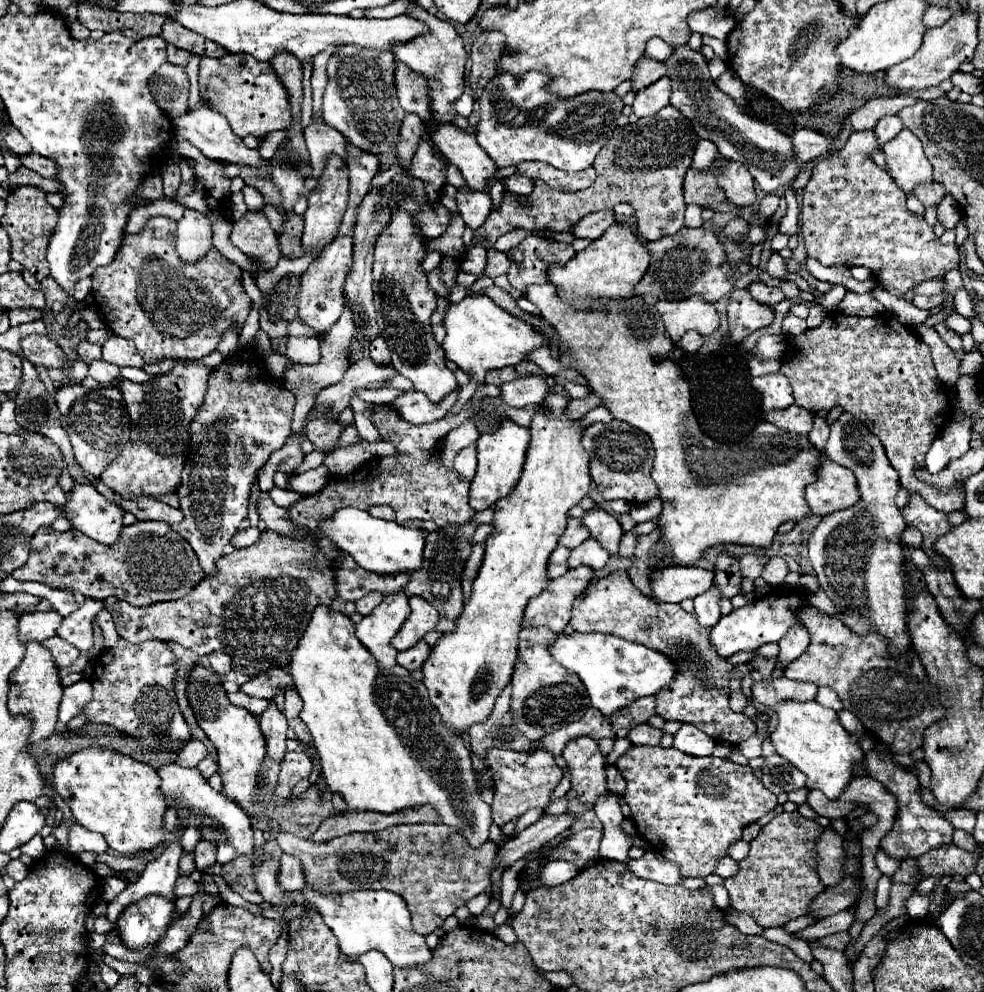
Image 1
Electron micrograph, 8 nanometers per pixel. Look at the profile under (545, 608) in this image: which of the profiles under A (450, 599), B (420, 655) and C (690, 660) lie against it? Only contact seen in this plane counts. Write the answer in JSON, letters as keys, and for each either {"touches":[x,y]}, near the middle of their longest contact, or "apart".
{"A":"apart","B":"apart","C":{"touches":[575,599]}}

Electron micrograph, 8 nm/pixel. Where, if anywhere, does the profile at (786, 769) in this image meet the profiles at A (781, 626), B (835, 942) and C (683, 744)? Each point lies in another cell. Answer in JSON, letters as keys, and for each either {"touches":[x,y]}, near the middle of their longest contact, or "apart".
{"A":"apart","B":"apart","C":"apart"}

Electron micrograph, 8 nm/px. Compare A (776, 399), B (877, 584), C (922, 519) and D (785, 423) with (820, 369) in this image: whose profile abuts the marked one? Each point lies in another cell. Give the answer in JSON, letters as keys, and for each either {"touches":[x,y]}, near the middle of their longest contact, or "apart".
{"A":{"touches":[790,385]},"B":{"touches":[879,442]},"C":{"touches":[930,504]},"D":{"touches":[804,408]}}

